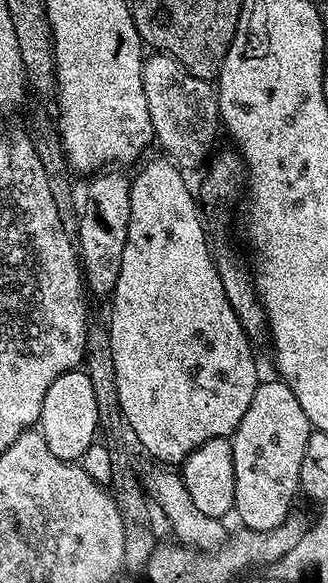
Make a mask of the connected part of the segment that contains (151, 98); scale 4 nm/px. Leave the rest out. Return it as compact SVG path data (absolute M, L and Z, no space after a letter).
M162 53L150 54L144 60L142 83L152 134L156 144L163 149L162 154L182 171L189 171L202 162L203 165L221 129L214 86L206 79L193 77L171 55Z

